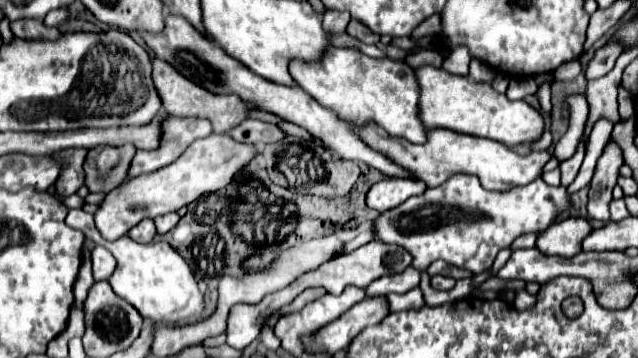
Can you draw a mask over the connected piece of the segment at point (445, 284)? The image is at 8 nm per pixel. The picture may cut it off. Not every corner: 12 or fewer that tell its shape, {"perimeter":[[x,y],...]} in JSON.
{"perimeter":[[432,276],[430,284],[436,290],[454,288],[456,280],[448,276]]}

